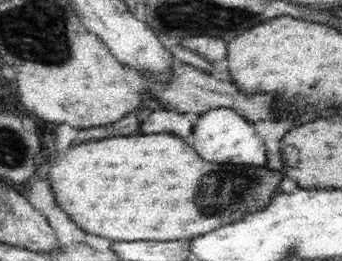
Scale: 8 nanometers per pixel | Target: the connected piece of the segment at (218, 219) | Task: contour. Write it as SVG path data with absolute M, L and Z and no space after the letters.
M138 133L132 136L110 136L100 140L88 140L80 143L72 149L60 151L54 155L54 165L48 173L54 197L58 205L68 213L72 221L86 233L99 235L112 239L113 242L135 242L135 241L178 241L192 239L196 235L204 235L208 231L214 231L226 223L236 223L237 220L244 219L244 215L256 211L257 208L265 207L279 192L280 181L282 181L282 172L267 169L266 167L250 167L248 165L234 165L228 163L209 163L200 159L200 155L194 151L194 147L189 140L182 140L180 137L167 133L153 133L143 135Z

